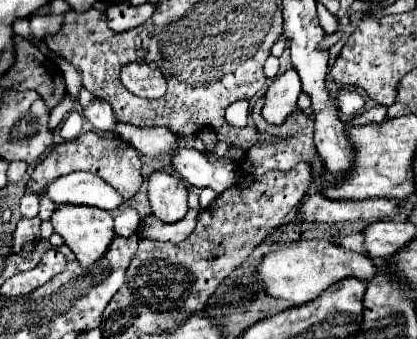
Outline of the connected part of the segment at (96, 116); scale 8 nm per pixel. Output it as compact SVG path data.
M96 99L94 103L90 103L90 107L84 109L84 117L102 133L114 133L116 131L118 119L114 115L114 109L102 99Z

